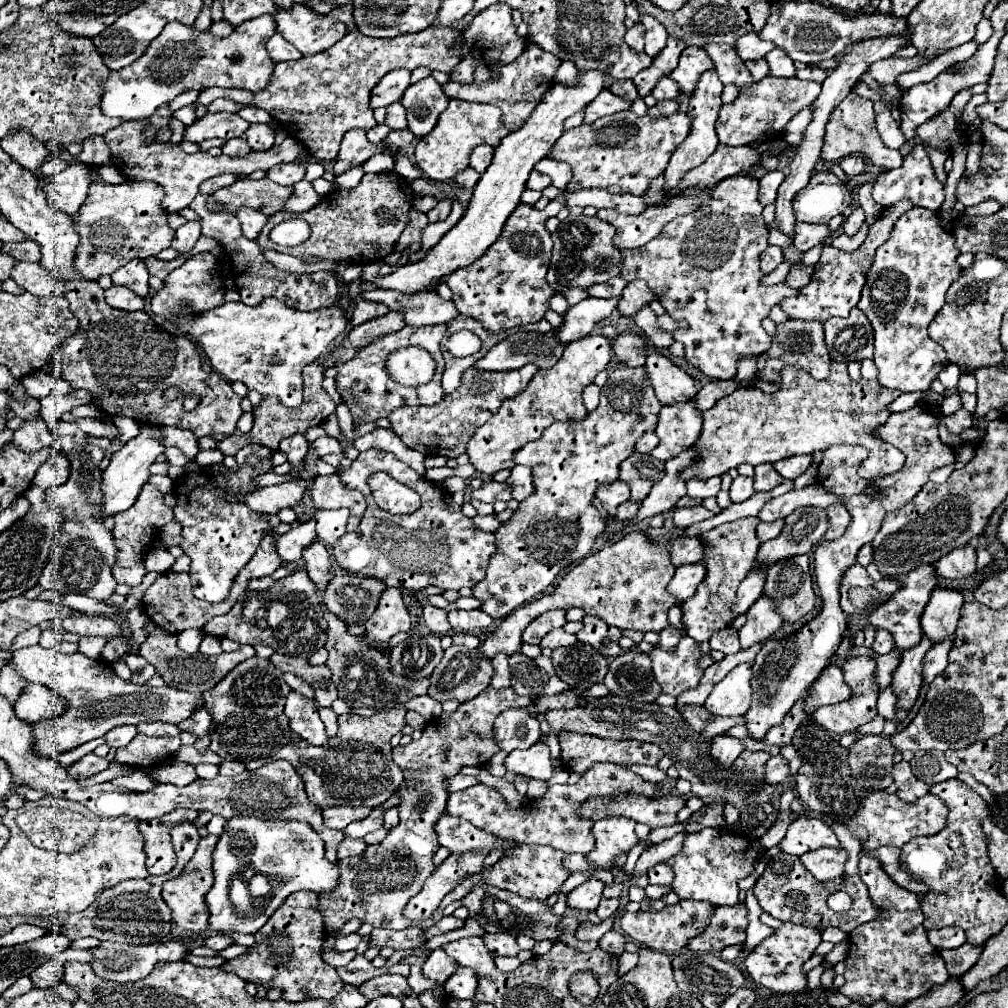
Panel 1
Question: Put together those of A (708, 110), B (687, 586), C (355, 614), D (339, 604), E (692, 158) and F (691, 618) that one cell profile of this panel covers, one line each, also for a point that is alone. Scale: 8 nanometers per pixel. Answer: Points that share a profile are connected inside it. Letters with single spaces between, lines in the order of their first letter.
A E
B
C D
F

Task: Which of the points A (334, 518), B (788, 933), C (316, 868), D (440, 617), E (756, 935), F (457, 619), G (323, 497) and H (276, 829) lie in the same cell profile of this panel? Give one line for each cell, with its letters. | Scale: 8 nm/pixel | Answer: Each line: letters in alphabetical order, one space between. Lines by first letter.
A
B
C H
D
E
F
G

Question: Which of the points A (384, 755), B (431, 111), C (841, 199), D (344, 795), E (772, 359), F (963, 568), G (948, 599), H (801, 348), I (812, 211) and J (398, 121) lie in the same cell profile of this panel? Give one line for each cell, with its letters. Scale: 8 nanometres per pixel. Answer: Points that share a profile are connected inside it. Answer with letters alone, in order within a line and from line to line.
A D
B
C I
E H
F
G
J

